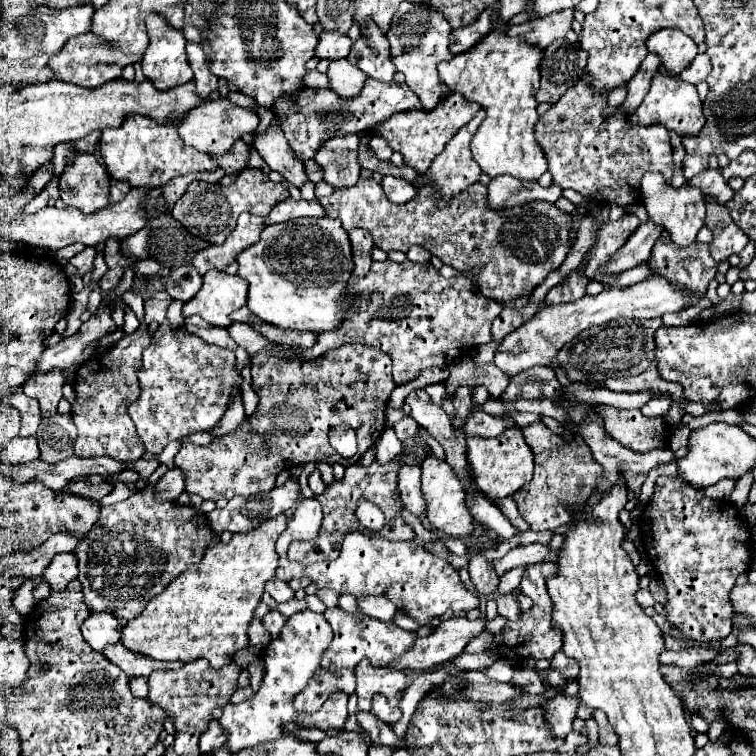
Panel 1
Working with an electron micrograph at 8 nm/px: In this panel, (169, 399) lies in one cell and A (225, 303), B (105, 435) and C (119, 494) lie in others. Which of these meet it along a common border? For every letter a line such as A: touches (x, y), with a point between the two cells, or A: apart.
A: touches (182, 310)
B: touches (137, 398)
C: apart

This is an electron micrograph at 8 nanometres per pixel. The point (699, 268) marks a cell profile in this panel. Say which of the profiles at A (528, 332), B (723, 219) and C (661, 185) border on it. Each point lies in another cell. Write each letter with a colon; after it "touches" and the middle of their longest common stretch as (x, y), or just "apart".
A: touches (678, 284)
B: touches (711, 255)
C: touches (675, 241)

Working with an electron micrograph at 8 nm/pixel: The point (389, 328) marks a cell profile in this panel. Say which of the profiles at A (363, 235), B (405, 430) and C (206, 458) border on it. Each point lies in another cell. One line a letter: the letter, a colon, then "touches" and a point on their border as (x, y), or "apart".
A: touches (365, 272)
B: apart
C: touches (353, 343)

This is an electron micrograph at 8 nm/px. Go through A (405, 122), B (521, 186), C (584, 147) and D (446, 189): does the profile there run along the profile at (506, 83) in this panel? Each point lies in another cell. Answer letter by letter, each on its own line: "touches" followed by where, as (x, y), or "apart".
A: touches (469, 99)
B: touches (514, 177)
C: touches (540, 144)
D: touches (472, 140)

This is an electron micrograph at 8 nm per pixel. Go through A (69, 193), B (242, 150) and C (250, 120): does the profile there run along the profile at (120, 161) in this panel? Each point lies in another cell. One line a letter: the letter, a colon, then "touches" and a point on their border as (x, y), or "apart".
A: touches (107, 171)
B: touches (214, 160)
C: touches (191, 145)

